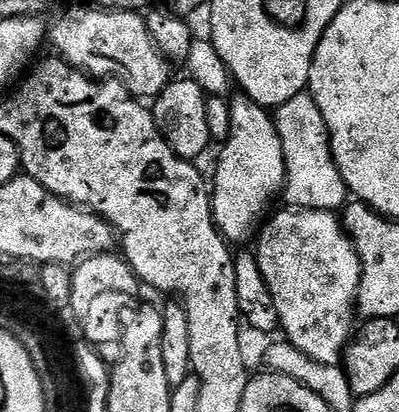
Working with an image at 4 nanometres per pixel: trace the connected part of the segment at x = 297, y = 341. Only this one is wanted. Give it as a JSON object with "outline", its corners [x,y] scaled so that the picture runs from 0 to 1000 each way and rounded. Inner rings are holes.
{"outline":[[[717,505],[699,522],[672,527],[664,546],[652,556],[644,570],[644,590],[649,587],[649,607],[644,604],[644,624],[649,648],[654,650],[654,670],[664,670],[664,689],[674,699],[674,709],[689,731],[689,745],[699,760],[699,789],[717,828],[729,830],[744,845],[754,845],[759,854],[789,879],[805,883],[825,883],[827,888],[847,888],[860,876],[860,862],[885,818],[885,803],[892,799],[895,779],[895,735],[900,728],[900,692],[905,689],[905,670],[910,653],[900,638],[900,614],[890,609],[890,597],[880,587],[880,578],[870,570],[860,553],[857,536],[827,510],[754,510],[747,505]]]}

